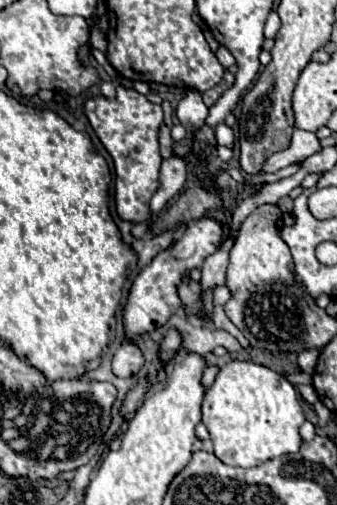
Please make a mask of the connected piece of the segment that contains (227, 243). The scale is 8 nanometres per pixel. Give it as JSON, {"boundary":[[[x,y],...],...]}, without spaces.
{"boundary":[[[227,236],[219,244],[219,248],[211,256],[207,256],[207,260],[203,264],[203,270],[201,270],[201,274],[203,274],[201,276],[203,290],[225,284],[225,270],[227,270],[227,264],[229,264],[229,252],[233,248],[233,242],[235,242],[235,238]]]}

